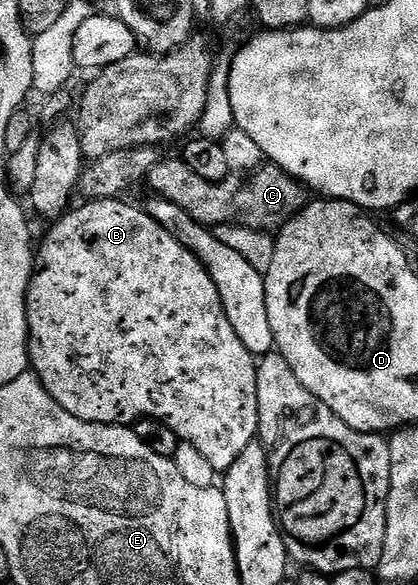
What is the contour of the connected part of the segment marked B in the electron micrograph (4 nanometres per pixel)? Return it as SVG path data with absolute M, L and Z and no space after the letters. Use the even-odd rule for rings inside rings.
M92 199L84 202L84 207L76 206L68 210L62 219L50 224L51 232L47 240L37 247L37 266L31 277L27 290L27 328L29 329L29 367L33 374L45 385L49 397L65 409L65 413L73 413L73 417L81 417L81 421L104 423L117 427L131 427L140 419L157 419L169 425L177 437L189 445L193 445L213 465L216 473L226 473L245 453L250 443L256 442L259 433L259 406L257 405L257 366L256 356L241 345L241 337L233 333L233 325L225 317L225 309L221 305L221 297L217 293L217 285L213 285L213 277L197 261L197 257L189 249L185 249L169 232L161 229L157 221L147 214L142 206L130 207L118 199Z

